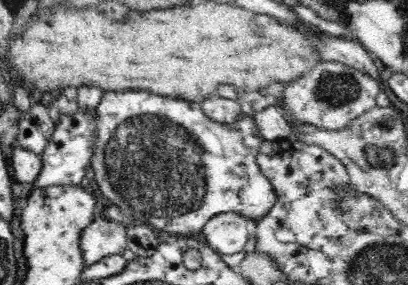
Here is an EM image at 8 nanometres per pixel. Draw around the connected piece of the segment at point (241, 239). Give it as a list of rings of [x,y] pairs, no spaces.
[[[237,211],[219,213],[208,220],[203,227],[207,243],[216,253],[236,254],[244,249],[248,242],[248,221],[252,216]]]

